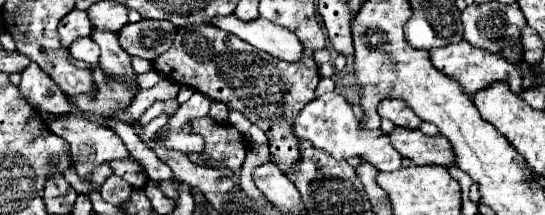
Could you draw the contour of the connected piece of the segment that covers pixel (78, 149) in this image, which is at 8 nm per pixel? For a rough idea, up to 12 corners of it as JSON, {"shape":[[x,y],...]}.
{"shape":[[82,116],[48,124],[86,178],[98,164],[132,158],[120,136]]}

